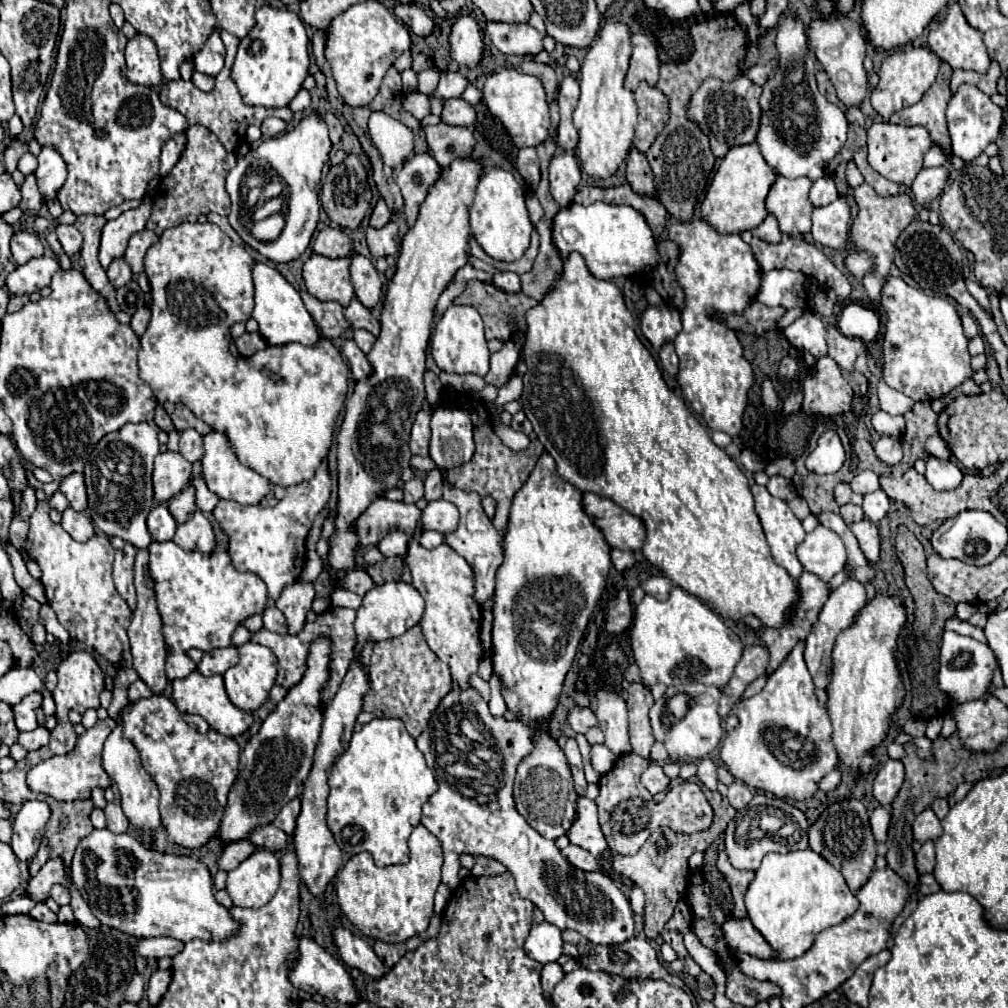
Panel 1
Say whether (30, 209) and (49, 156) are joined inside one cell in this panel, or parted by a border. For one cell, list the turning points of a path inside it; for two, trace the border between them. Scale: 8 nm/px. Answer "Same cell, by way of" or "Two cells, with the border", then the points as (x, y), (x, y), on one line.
Two cells, with the border (35, 174), (39, 191), (41, 192), (42, 198), (44, 199), (45, 203)

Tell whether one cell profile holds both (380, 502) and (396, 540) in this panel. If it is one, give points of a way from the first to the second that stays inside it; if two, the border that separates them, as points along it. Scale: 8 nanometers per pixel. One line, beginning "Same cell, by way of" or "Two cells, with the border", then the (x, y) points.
Two cells, with the border (377, 546), (379, 544), (379, 541), (381, 541), (381, 539), (384, 539), (391, 531), (404, 531), (410, 538)

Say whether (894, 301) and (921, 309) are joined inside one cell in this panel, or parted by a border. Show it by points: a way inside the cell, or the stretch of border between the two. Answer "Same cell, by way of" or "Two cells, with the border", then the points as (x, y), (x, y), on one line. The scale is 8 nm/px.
Same cell, by way of (896, 308), (921, 319)

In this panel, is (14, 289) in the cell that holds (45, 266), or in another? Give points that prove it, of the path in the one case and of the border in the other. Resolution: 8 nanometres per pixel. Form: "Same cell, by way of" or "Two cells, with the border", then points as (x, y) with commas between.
Same cell, by way of (34, 268), (24, 287)

